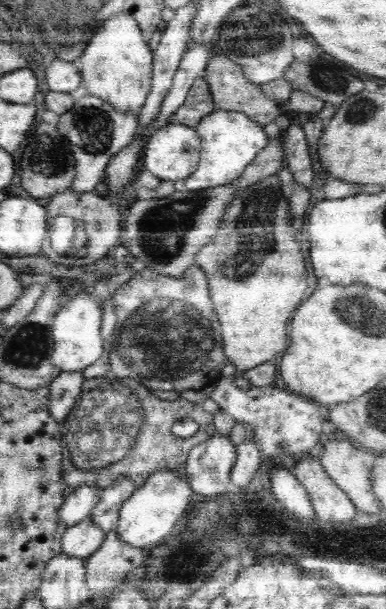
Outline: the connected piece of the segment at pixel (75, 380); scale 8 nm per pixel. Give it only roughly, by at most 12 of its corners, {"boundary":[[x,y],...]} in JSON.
{"boundary":[[84,370],[60,372],[48,410],[63,424],[80,398]]}

